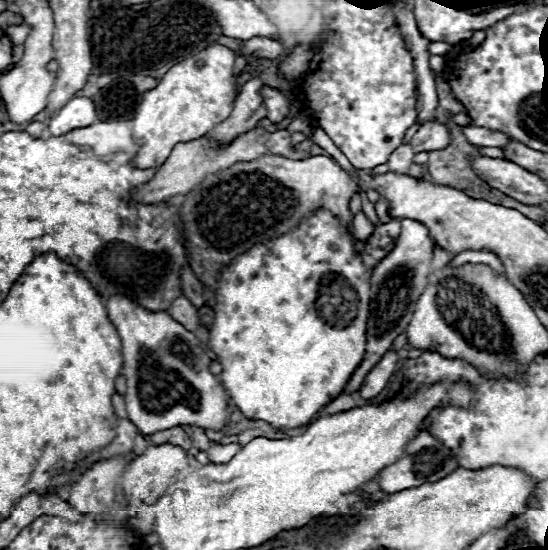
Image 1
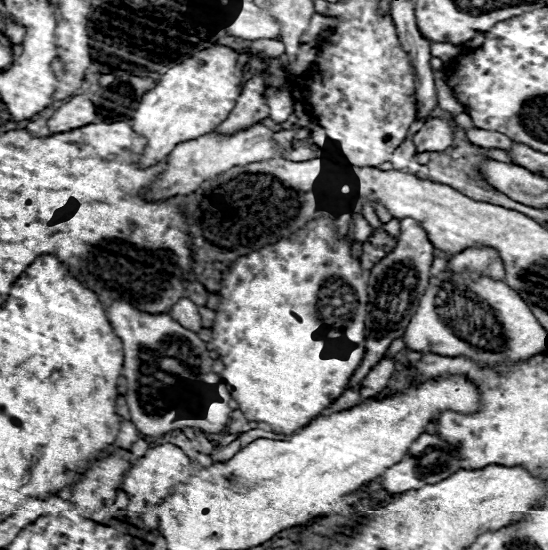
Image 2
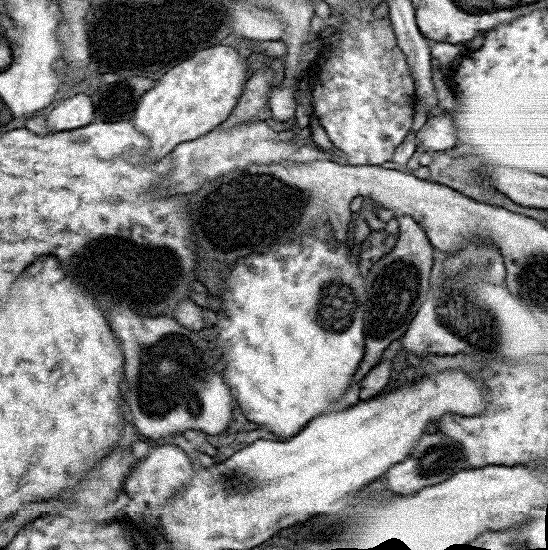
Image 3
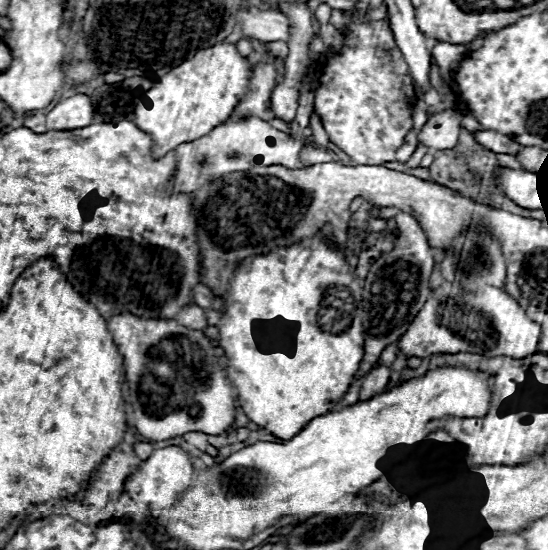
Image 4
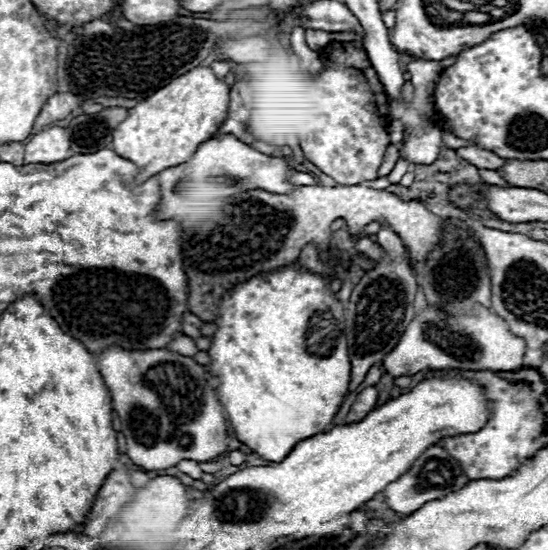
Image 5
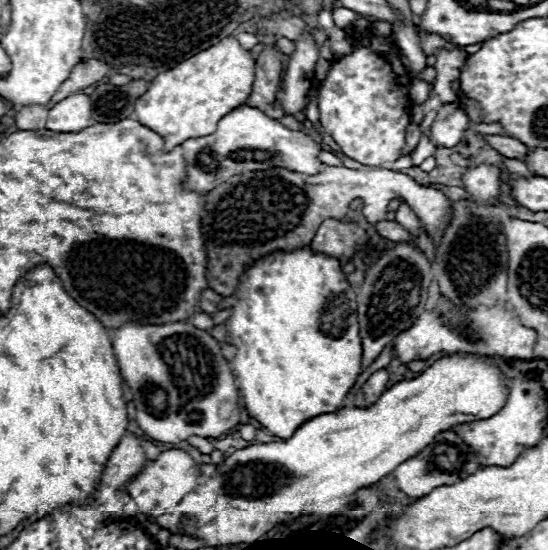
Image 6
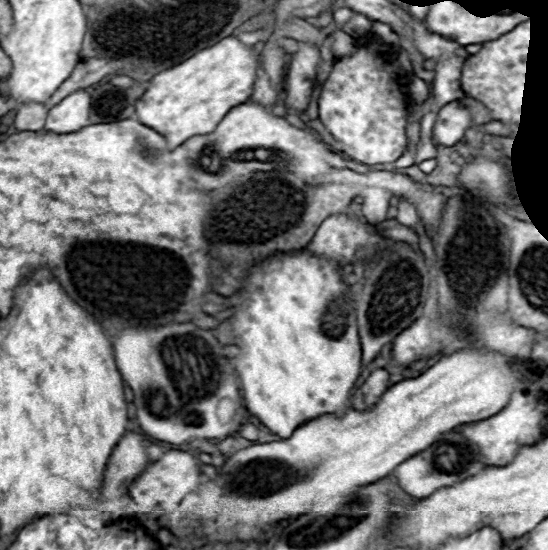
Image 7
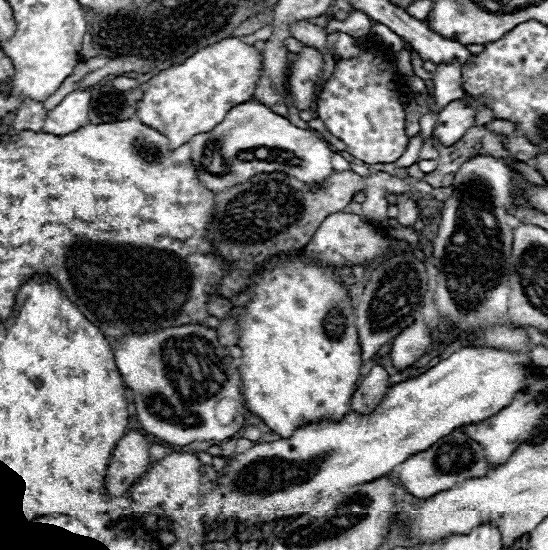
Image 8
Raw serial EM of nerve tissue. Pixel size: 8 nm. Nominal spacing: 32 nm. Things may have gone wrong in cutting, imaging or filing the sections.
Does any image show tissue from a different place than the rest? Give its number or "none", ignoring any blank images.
none

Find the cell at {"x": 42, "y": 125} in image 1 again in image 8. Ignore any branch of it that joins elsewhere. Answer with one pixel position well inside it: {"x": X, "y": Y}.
{"x": 31, "y": 116}

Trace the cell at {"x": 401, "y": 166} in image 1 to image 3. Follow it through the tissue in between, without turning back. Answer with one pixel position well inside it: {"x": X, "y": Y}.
{"x": 404, "y": 153}

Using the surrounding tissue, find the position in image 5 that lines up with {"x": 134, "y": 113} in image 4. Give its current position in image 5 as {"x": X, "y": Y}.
{"x": 112, "y": 142}

